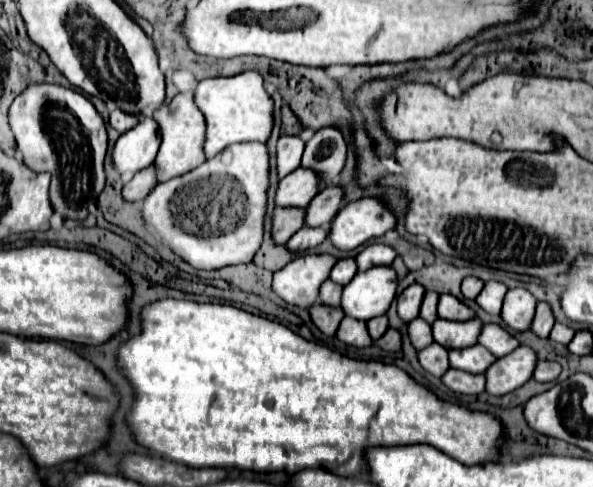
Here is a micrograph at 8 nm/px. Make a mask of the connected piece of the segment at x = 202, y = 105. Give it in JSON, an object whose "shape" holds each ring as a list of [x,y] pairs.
{"shape":[[[248,70],[230,78],[206,78],[196,86],[194,100],[208,124],[208,140],[204,144],[206,158],[214,158],[226,146],[236,142],[266,142],[274,126],[274,100],[264,88],[264,80],[256,70]]]}

